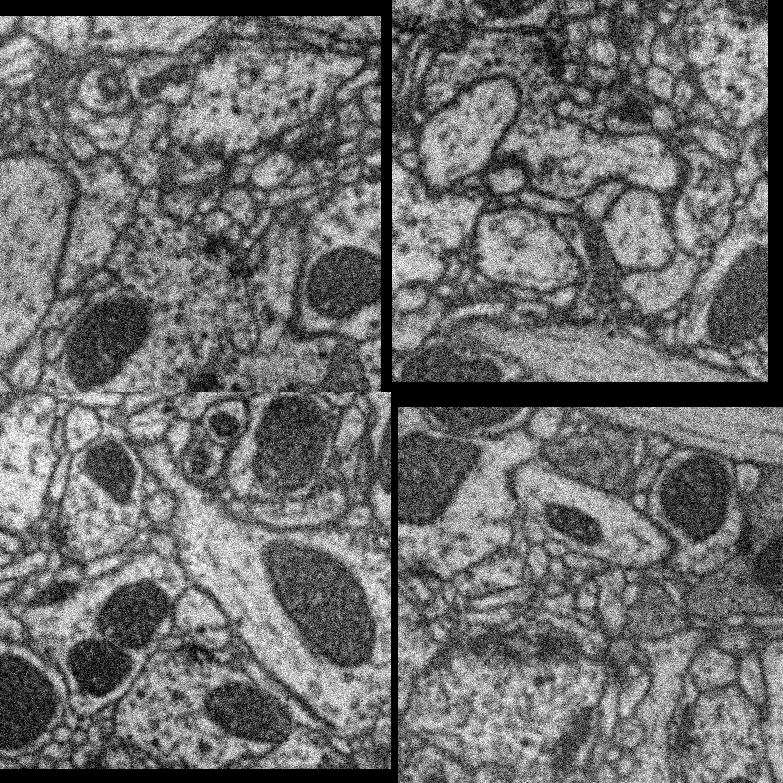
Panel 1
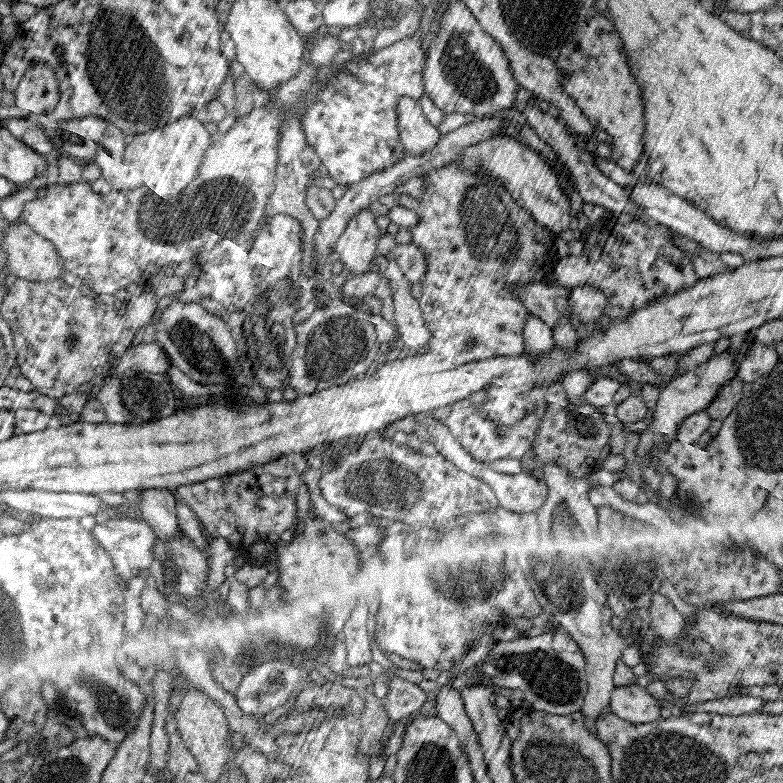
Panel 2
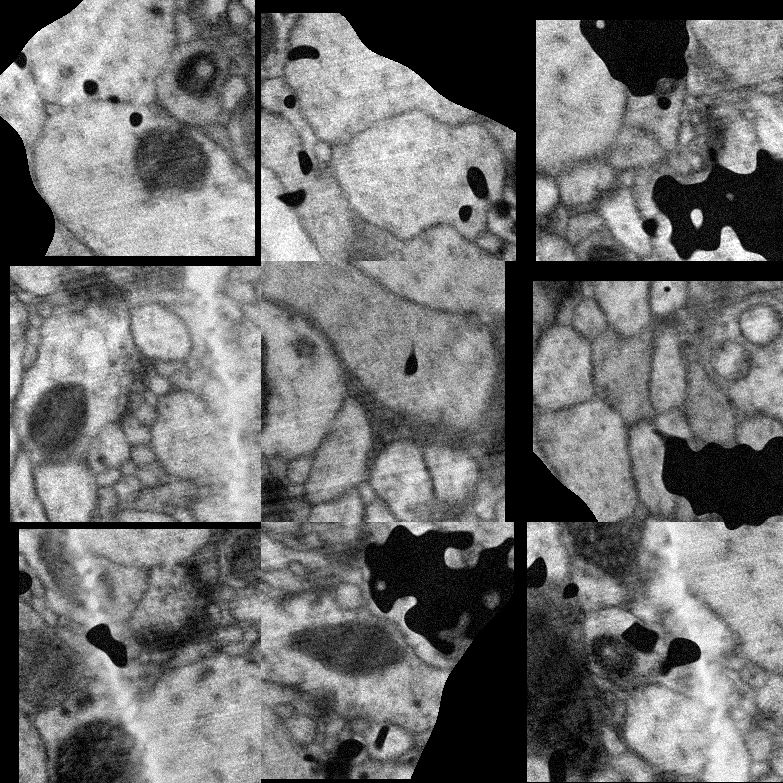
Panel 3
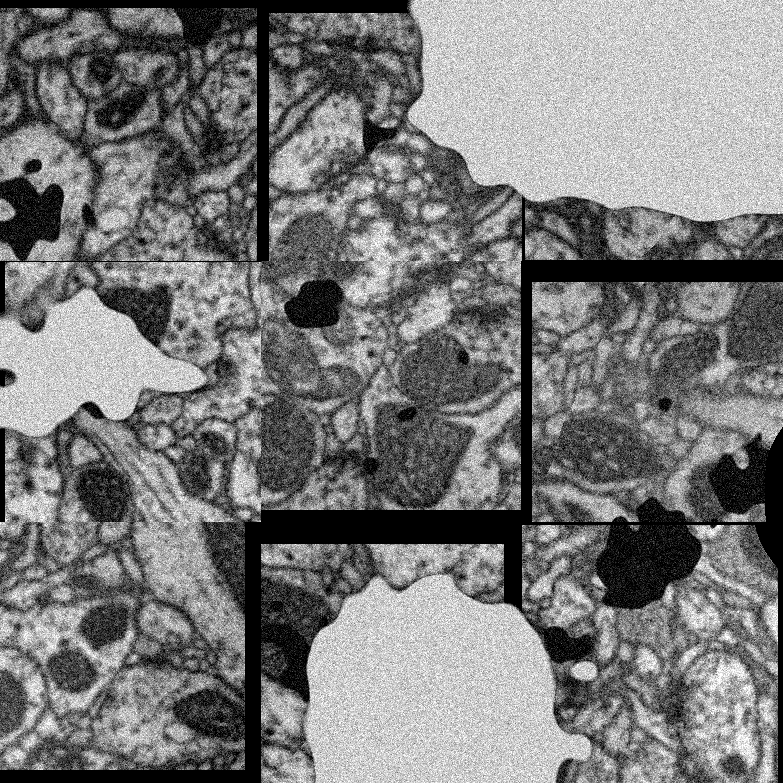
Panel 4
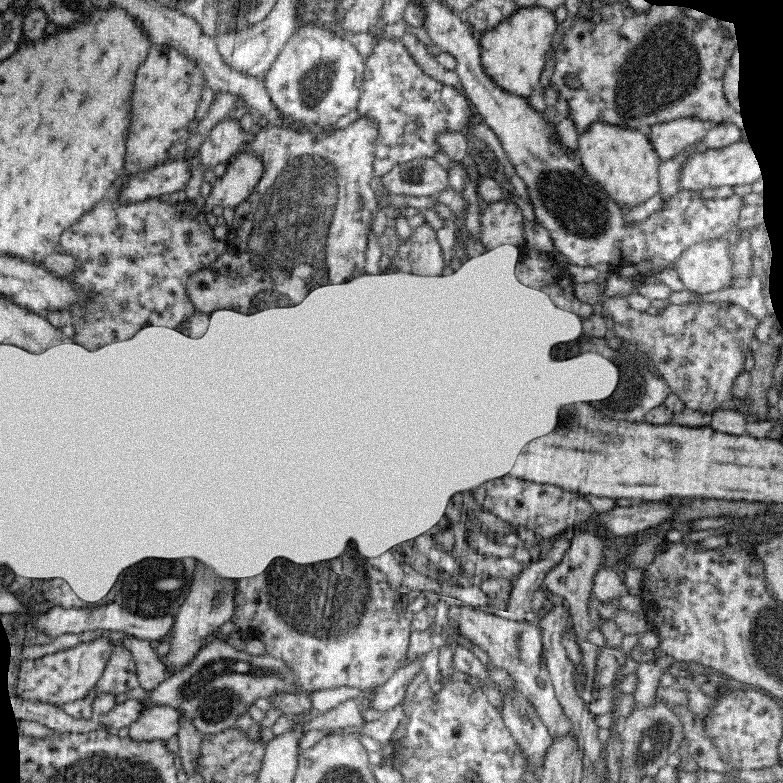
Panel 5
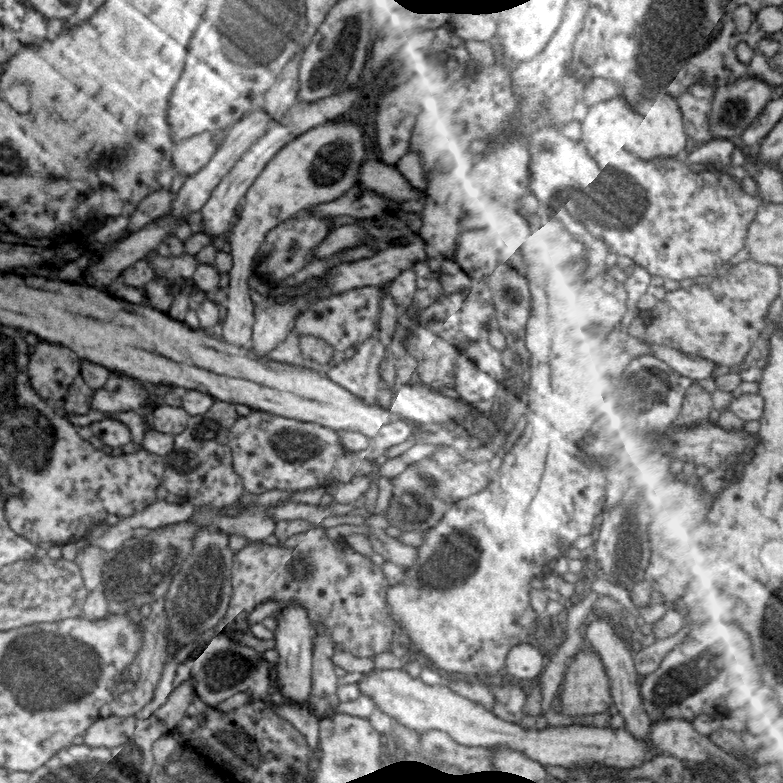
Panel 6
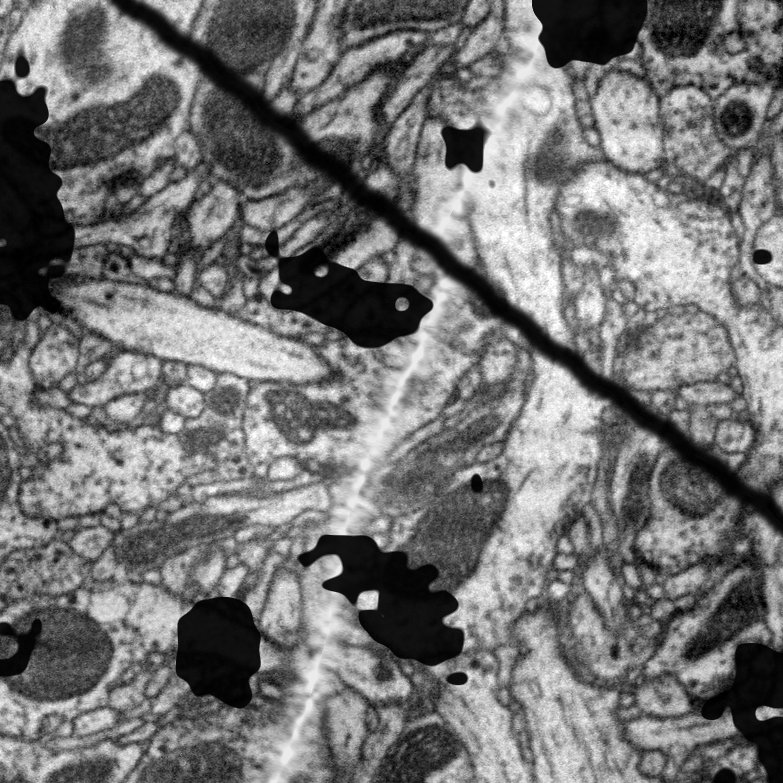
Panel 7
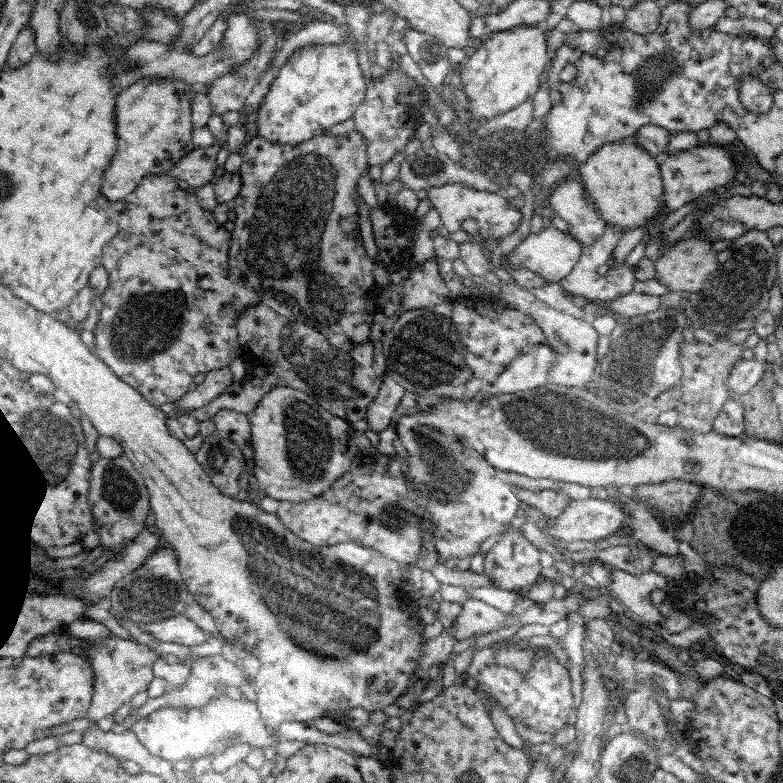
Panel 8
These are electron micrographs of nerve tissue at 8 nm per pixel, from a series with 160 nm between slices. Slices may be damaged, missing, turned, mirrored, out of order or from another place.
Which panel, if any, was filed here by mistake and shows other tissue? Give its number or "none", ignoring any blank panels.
3

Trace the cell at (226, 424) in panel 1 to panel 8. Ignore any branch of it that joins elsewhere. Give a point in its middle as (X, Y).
(230, 424)

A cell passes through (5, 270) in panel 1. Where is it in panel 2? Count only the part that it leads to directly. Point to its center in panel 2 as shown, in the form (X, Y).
(728, 126)

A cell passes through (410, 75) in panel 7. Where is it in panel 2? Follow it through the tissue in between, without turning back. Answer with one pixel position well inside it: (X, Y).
(417, 136)

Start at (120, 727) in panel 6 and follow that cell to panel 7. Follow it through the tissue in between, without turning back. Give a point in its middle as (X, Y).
(89, 724)

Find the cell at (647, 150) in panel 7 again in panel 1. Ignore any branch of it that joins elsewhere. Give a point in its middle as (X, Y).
(637, 233)

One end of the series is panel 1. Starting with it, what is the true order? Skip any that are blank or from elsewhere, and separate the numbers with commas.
1, 4, 8, 5, 2, 6, 7

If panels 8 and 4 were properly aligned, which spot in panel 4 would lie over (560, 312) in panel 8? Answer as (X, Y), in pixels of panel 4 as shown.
(578, 357)

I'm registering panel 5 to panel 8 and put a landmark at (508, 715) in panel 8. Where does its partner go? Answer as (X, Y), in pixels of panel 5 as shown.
(510, 710)

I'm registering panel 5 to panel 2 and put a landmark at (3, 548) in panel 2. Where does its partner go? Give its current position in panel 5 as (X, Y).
(757, 549)

